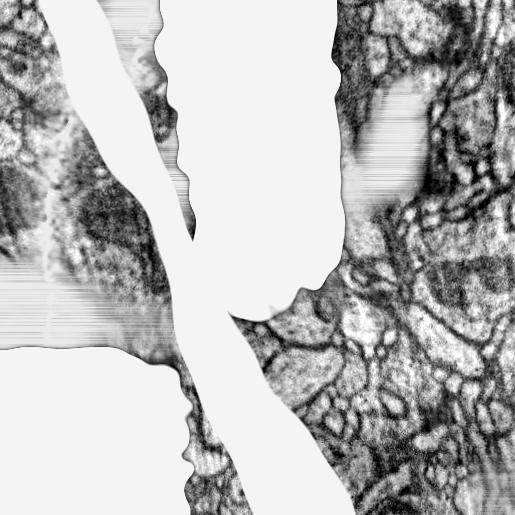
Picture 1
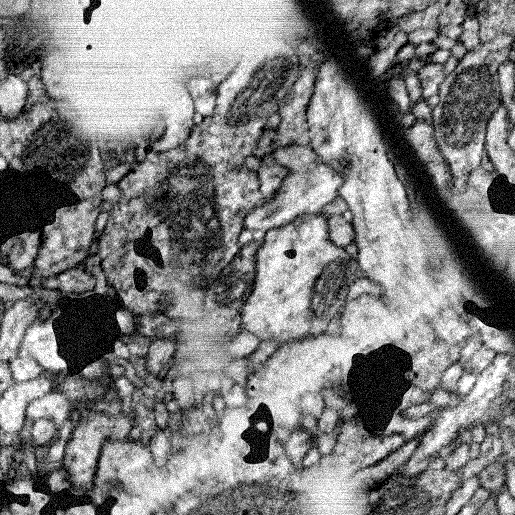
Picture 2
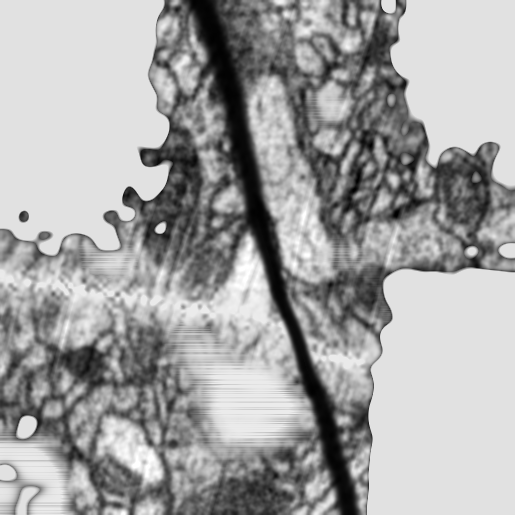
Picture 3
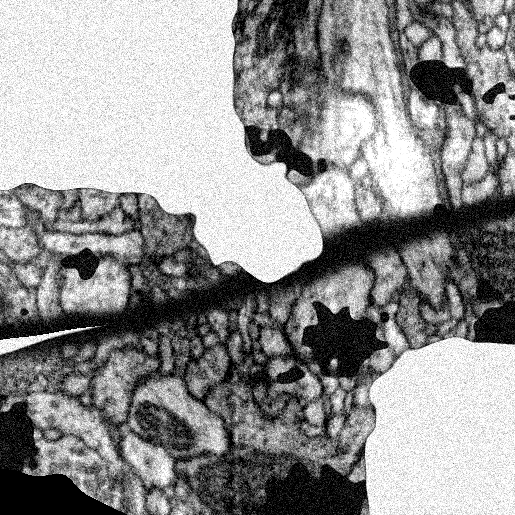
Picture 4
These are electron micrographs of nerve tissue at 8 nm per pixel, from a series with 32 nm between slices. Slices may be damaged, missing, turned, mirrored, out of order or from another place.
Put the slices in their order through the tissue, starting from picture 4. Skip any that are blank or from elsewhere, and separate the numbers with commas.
4, 2, 3, 1

